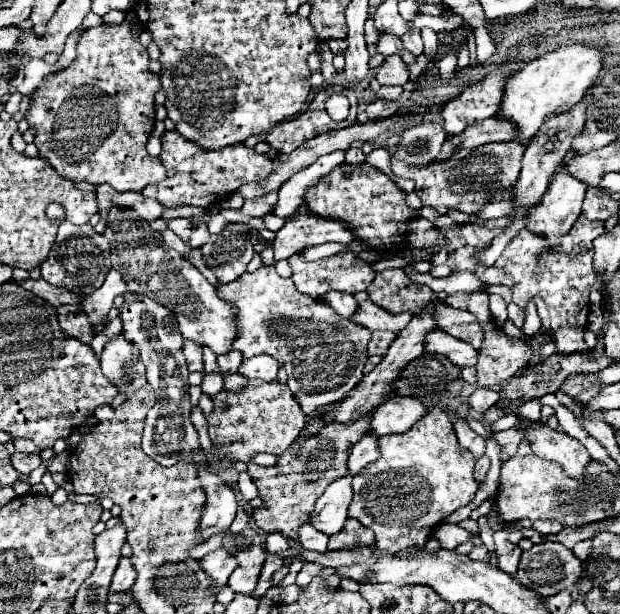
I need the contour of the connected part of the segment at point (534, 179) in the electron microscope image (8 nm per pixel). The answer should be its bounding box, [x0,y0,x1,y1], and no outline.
[513,94,591,204]

